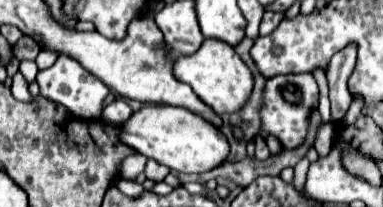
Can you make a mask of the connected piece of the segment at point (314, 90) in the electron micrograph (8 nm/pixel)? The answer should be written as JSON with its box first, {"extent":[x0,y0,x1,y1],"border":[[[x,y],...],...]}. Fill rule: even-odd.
{"extent":[260,73,318,147],"border":[[[288,73],[276,75],[266,81],[264,89],[264,109],[262,109],[262,129],[260,135],[276,135],[284,147],[296,147],[302,143],[308,127],[308,115],[318,107],[318,85],[310,73]]]}

